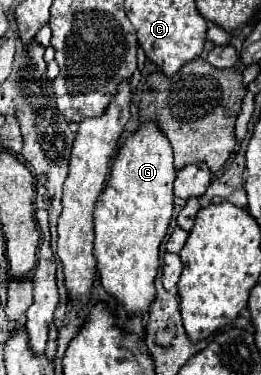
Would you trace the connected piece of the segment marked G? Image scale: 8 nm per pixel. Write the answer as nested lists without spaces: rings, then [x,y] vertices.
[[[140,127],[120,147],[110,179],[94,203],[94,255],[100,283],[128,315],[146,313],[156,297],[154,279],[160,269],[158,247],[172,219],[174,179],[176,169],[166,135],[158,127]]]

